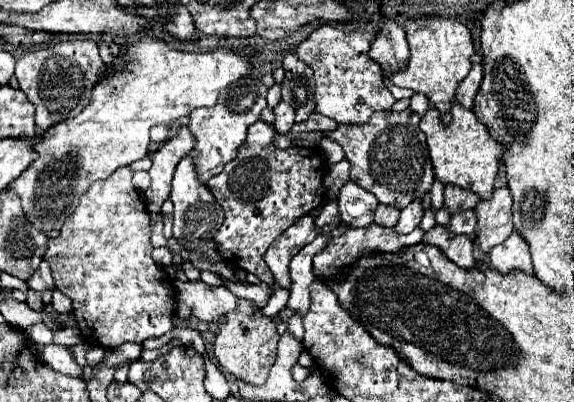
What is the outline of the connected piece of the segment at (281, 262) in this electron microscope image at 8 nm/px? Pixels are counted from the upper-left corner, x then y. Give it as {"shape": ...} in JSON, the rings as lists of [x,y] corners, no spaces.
{"shape":[[[310,215],[298,219],[290,229],[286,229],[286,233],[282,233],[282,237],[278,237],[274,241],[274,245],[270,245],[270,249],[266,251],[266,265],[270,265],[270,271],[274,273],[274,287],[270,289],[272,293],[276,293],[278,289],[288,289],[290,291],[290,259],[308,243],[312,243],[316,239],[316,229],[314,229],[314,219]]]}

